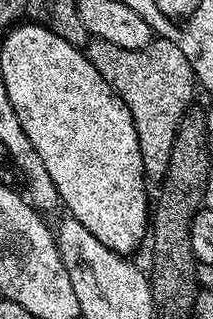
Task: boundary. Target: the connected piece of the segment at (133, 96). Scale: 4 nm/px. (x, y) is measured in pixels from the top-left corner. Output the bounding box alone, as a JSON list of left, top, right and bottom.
[85,37,197,180]

